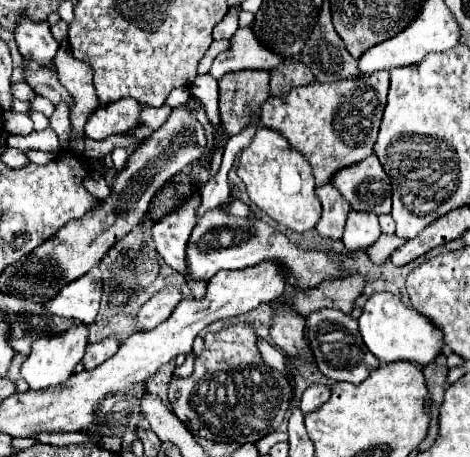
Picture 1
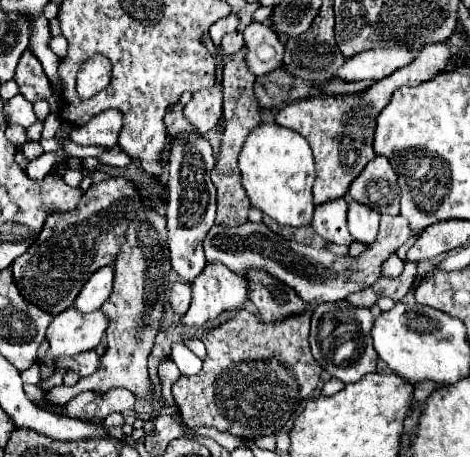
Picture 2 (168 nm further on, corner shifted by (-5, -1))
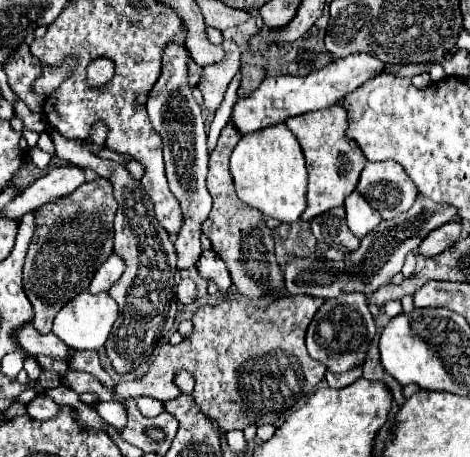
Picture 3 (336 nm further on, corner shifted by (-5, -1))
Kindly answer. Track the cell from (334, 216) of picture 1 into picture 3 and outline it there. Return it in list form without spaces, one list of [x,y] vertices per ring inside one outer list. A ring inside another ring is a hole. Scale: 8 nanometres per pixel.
[[[344,207],[330,209],[310,221],[312,233],[320,243],[326,243],[330,247],[342,247],[344,251],[358,249],[360,239],[356,239],[350,229],[346,227],[346,215]]]

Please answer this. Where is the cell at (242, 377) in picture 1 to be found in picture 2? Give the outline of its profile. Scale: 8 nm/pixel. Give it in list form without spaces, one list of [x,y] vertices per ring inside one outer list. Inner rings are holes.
[[[312,307],[292,315],[290,319],[282,319],[282,323],[262,323],[254,313],[238,309],[232,319],[204,333],[202,341],[208,353],[200,373],[192,377],[180,375],[180,379],[172,385],[172,395],[178,403],[184,423],[190,427],[208,425],[216,427],[218,431],[228,431],[230,435],[246,435],[252,439],[278,433],[296,413],[302,399],[306,399],[318,387],[320,363],[312,357],[308,345],[310,319]]]

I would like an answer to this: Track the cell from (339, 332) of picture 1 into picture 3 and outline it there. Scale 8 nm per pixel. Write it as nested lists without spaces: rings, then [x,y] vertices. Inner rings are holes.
[[[350,293],[342,295],[342,299],[330,299],[318,309],[306,333],[306,347],[310,357],[324,363],[328,371],[346,373],[364,363],[374,335],[376,335],[376,323],[368,309],[366,295]]]

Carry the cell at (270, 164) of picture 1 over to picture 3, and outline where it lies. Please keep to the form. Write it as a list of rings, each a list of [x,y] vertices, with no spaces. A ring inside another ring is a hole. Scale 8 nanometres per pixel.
[[[284,123],[242,135],[230,157],[230,171],[238,197],[262,211],[262,215],[278,219],[280,223],[294,223],[304,213],[308,185],[304,153]]]

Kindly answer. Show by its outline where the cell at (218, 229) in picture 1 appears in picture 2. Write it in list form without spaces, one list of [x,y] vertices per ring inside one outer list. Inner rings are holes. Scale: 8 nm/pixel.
[[[382,215],[380,231],[374,243],[370,243],[360,257],[348,257],[334,255],[328,249],[316,249],[296,241],[286,241],[284,237],[270,231],[264,223],[244,223],[240,227],[214,225],[214,229],[210,229],[204,239],[204,251],[208,261],[220,261],[234,273],[246,275],[250,269],[266,269],[270,275],[290,285],[302,301],[318,305],[326,301],[342,301],[350,293],[374,285],[374,281],[382,273],[382,263],[390,255],[394,255],[400,249],[400,245],[404,245],[410,237],[414,237],[414,231],[406,223],[406,219],[402,219],[400,215]]]

